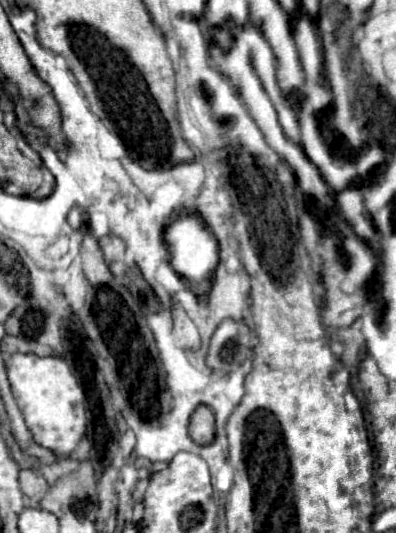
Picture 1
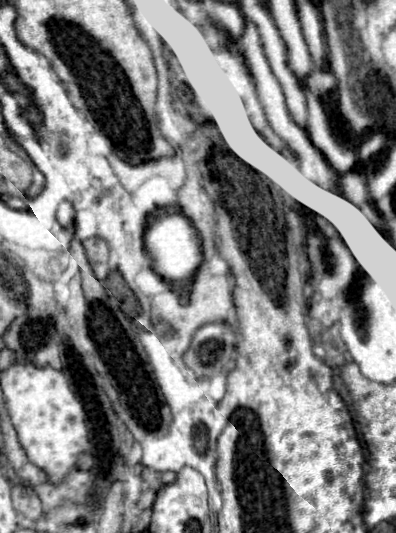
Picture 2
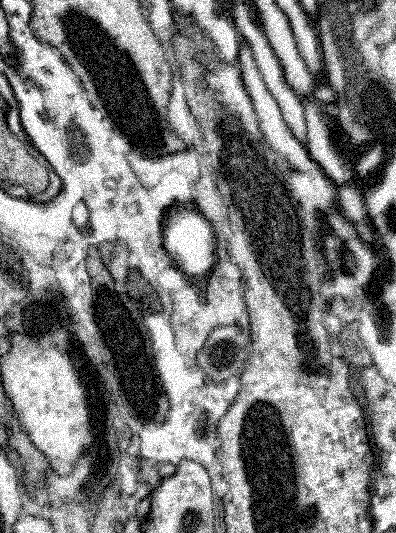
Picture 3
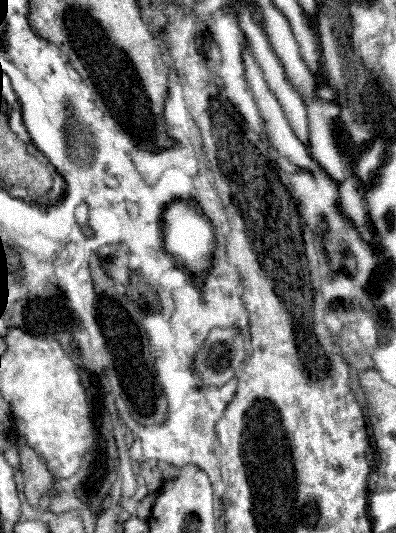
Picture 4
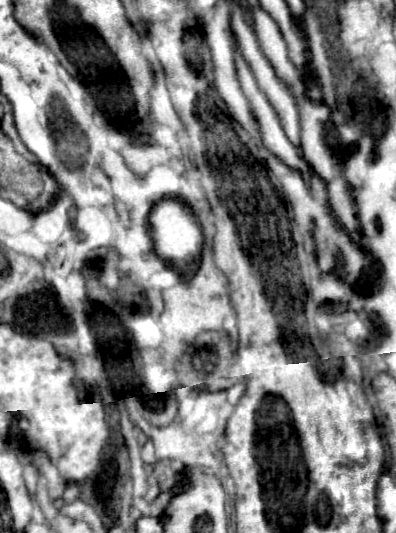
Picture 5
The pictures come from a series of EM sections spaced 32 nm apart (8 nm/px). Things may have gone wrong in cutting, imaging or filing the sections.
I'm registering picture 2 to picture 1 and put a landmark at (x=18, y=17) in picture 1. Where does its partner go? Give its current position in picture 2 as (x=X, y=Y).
(x=0, y=18)

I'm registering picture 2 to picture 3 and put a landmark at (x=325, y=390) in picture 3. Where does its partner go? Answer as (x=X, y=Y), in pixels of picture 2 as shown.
(x=308, y=391)

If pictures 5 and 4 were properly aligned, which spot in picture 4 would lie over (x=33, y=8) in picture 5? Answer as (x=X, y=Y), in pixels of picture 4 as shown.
(x=44, y=7)

